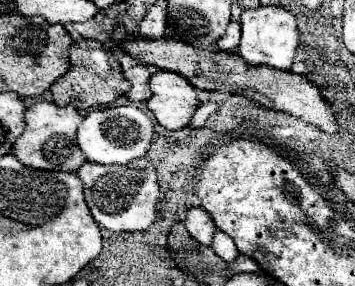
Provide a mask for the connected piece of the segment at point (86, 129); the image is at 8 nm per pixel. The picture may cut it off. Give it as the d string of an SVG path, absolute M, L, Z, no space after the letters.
M116 106L104 110L90 110L84 114L84 122L78 128L78 146L86 154L86 160L98 164L128 164L148 152L152 144L154 126L148 114L136 106Z

